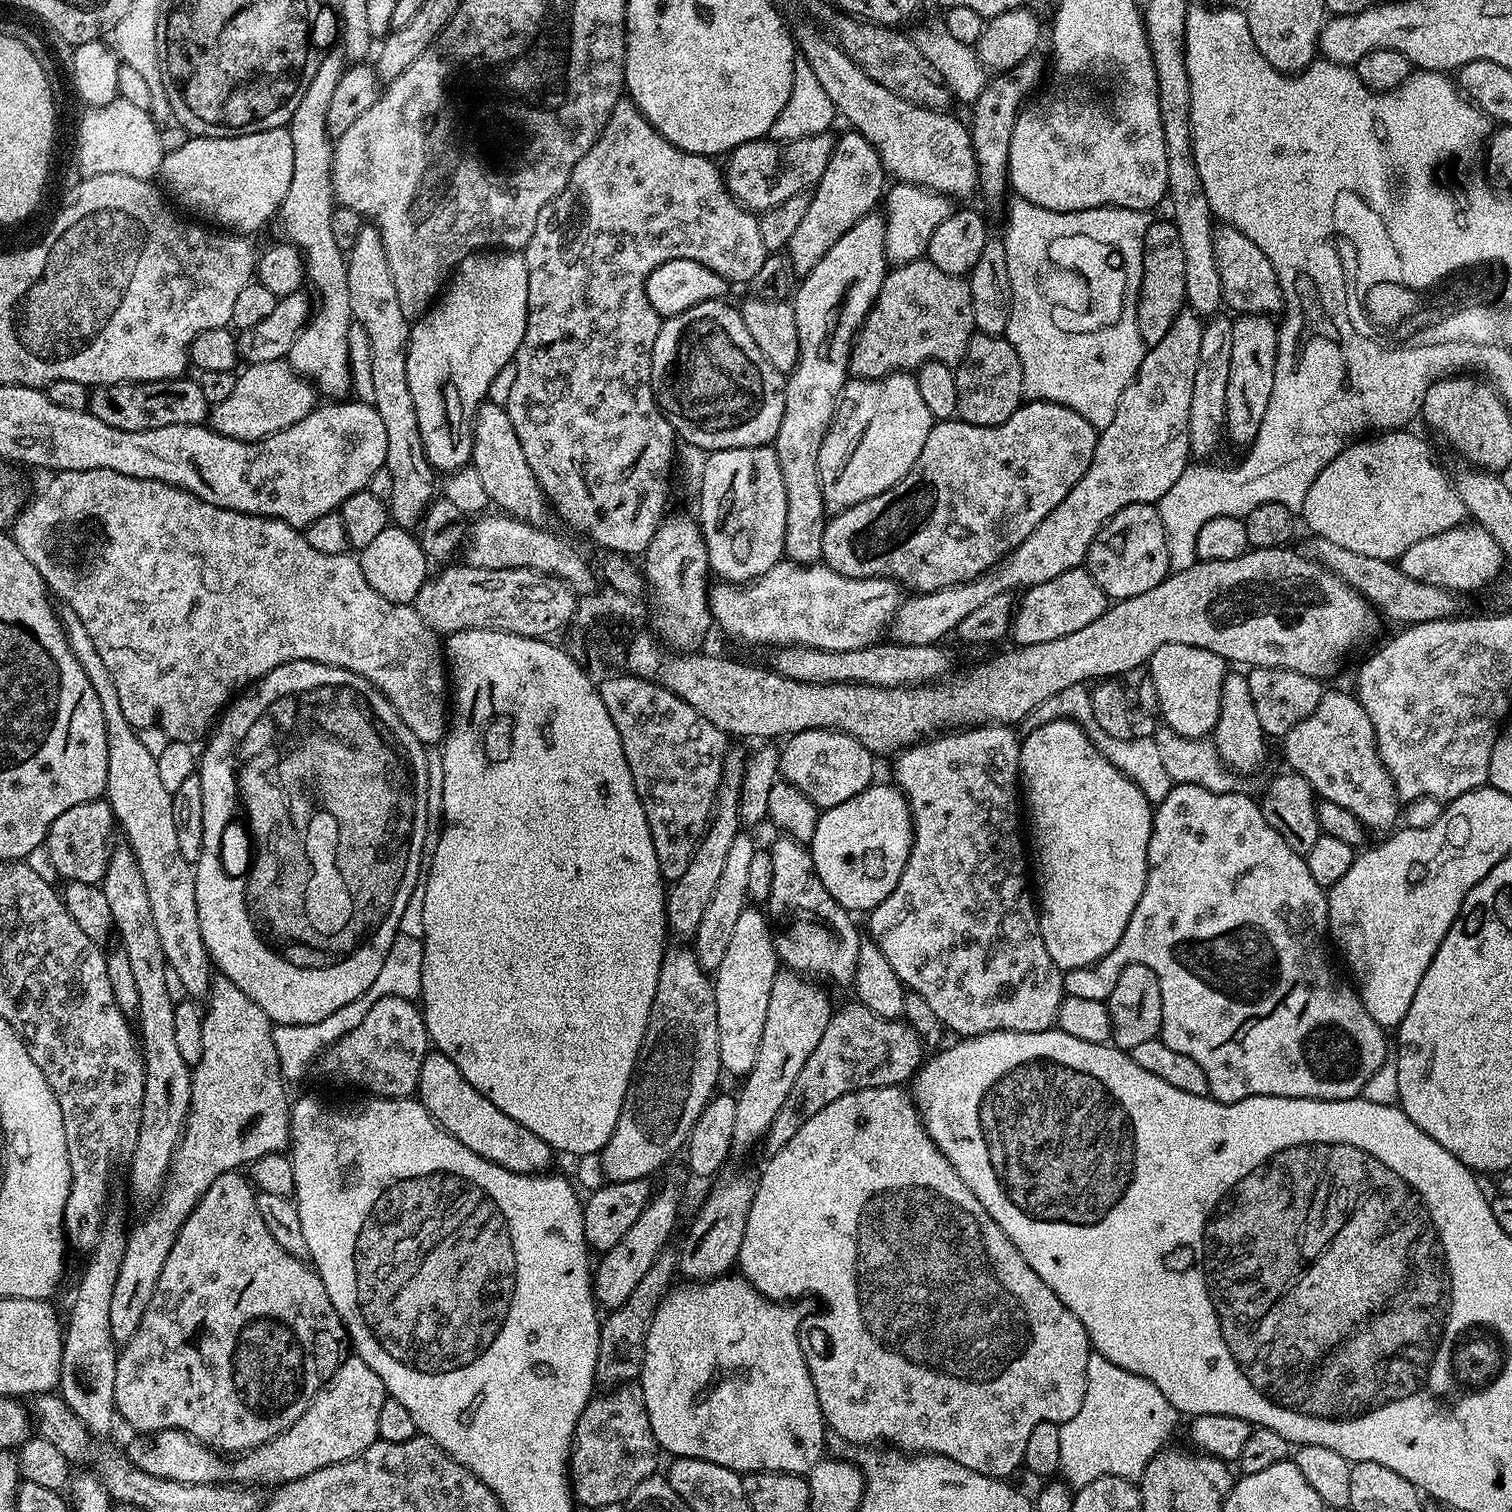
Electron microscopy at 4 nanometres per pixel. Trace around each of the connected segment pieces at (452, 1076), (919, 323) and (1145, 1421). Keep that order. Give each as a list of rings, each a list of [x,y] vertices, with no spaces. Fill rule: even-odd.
[[[435,1050],[429,1051],[428,1057],[422,1062],[422,1070],[418,1074],[416,1087],[420,1105],[434,1117],[440,1127],[445,1128],[462,1146],[474,1150],[482,1158],[494,1162],[511,1172],[523,1176],[534,1176],[549,1171],[554,1150],[538,1134],[526,1130],[514,1118],[502,1114],[490,1098],[478,1094],[466,1078],[462,1078],[462,1070],[446,1058],[446,1054]]]
[[[926,258],[895,265],[885,275],[876,301],[872,303],[868,317],[855,336],[848,371],[853,377],[862,380],[877,380],[892,372],[915,370],[927,360],[955,366],[966,354],[975,327],[970,286],[965,277],[946,274],[946,270],[938,270],[938,266],[934,266]]]
[[[1095,1352],[1091,1353],[1087,1360],[1086,1394],[1083,1396],[1082,1407],[1074,1418],[1060,1425],[1059,1475],[1069,1487],[1076,1490],[1089,1485],[1096,1478],[1106,1476],[1138,1480],[1149,1464],[1149,1458],[1156,1455],[1163,1447],[1166,1442],[1164,1440],[1169,1436],[1178,1419],[1180,1413],[1176,1407],[1152,1382],[1144,1376],[1114,1366],[1108,1359],[1102,1358]]]

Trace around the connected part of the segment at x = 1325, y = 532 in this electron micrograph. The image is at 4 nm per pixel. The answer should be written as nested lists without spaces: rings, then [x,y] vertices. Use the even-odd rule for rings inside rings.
[[[1396,430],[1383,438],[1364,438],[1343,448],[1338,458],[1331,460],[1314,478],[1306,494],[1302,520],[1308,523],[1313,537],[1321,536],[1338,546],[1346,546],[1346,550],[1354,550],[1354,554],[1366,554],[1366,558],[1396,562],[1414,542],[1459,528],[1465,523],[1466,513],[1449,477],[1447,480],[1436,465],[1427,442],[1412,430]]]

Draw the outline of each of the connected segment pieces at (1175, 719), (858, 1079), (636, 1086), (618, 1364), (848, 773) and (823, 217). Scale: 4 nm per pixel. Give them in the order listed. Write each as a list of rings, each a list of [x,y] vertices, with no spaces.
[[[1168,644],[1154,650],[1146,668],[1157,690],[1159,715],[1170,730],[1188,740],[1198,740],[1207,737],[1216,729],[1220,699],[1222,698],[1222,682],[1226,675],[1226,661],[1222,657],[1208,649],[1200,649],[1194,645]]]
[[[851,1003],[833,1011],[818,1046],[799,1071],[786,1102],[775,1115],[766,1135],[769,1153],[782,1150],[782,1146],[786,1146],[786,1142],[790,1142],[790,1138],[794,1138],[794,1134],[798,1134],[800,1127],[814,1118],[818,1110],[830,1106],[830,1102],[842,1098],[842,1094],[867,1088],[904,1086],[920,1071],[926,1049],[908,1023],[903,1019],[887,1020],[864,1004]]]
[[[665,947],[646,1034],[640,1056],[636,1059],[636,1070],[632,1073],[632,1084],[624,1099],[622,1114],[618,1114],[618,1126],[614,1126],[614,1134],[599,1153],[605,1177],[612,1182],[648,1180],[651,1172],[658,1171],[679,1148],[681,1151],[687,1145],[694,1122],[698,1122],[702,1110],[717,1091],[720,1076],[718,1006],[713,981],[691,947]]]
[[[665,1250],[658,1254],[654,1266],[646,1270],[642,1282],[634,1286],[634,1294],[622,1302],[620,1308],[611,1309],[603,1317],[600,1325],[600,1345],[598,1346],[598,1362],[596,1363],[596,1383],[603,1386],[619,1386],[635,1381],[640,1374],[644,1361],[646,1334],[660,1301],[668,1295],[678,1276],[678,1256],[675,1251]]]
[[[811,728],[792,733],[783,744],[784,746],[779,749],[779,775],[794,786],[798,786],[798,790],[802,790],[802,794],[806,794],[806,798],[810,798],[810,802],[814,802],[821,810],[838,806],[854,798],[854,794],[862,794],[862,790],[866,790],[869,784],[873,783],[873,753],[868,752],[866,746],[862,746],[862,742],[858,742],[853,736],[848,736],[844,732],[833,732],[831,728]]]
[[[848,130],[844,137],[837,139],[826,164],[825,172],[810,192],[810,206],[806,206],[806,214],[798,230],[794,230],[794,238],[790,238],[786,255],[792,262],[797,274],[807,274],[818,266],[818,262],[858,222],[867,216],[881,203],[886,192],[886,173],[884,163],[880,161],[878,150],[858,131]]]

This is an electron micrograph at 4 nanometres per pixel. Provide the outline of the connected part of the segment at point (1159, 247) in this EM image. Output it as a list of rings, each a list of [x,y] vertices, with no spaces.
[[[1153,219],[1146,230],[1144,239],[1144,257],[1142,258],[1142,282],[1136,313],[1138,314],[1138,334],[1142,334],[1142,342],[1148,348],[1158,346],[1162,342],[1166,330],[1174,322],[1174,318],[1185,307],[1184,291],[1186,290],[1186,254],[1182,254],[1182,238],[1178,238],[1178,230],[1171,219]]]

